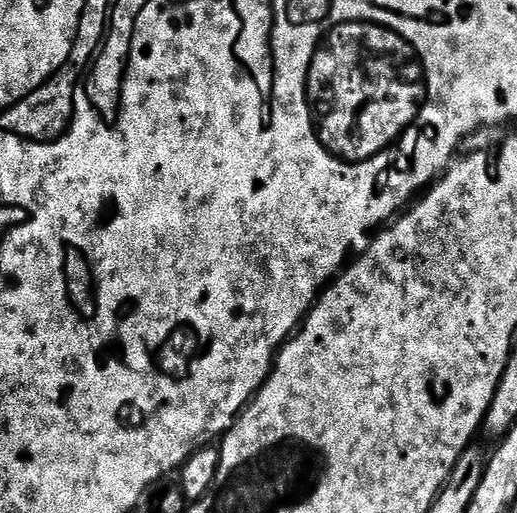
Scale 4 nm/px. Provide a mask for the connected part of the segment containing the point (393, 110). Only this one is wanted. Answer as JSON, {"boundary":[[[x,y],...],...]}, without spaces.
{"boundary":[[[321,39],[308,70],[308,101],[312,104],[320,140],[326,150],[349,163],[360,163],[363,159],[374,157],[379,151],[391,147],[418,117],[428,94],[428,86],[424,84],[424,67],[416,56],[416,50],[404,39],[401,43],[386,45],[386,51],[376,53],[378,59],[374,59],[370,75],[362,75],[362,71],[358,71],[356,67],[356,59],[344,59],[352,55],[344,55],[342,43],[327,43]]]}

